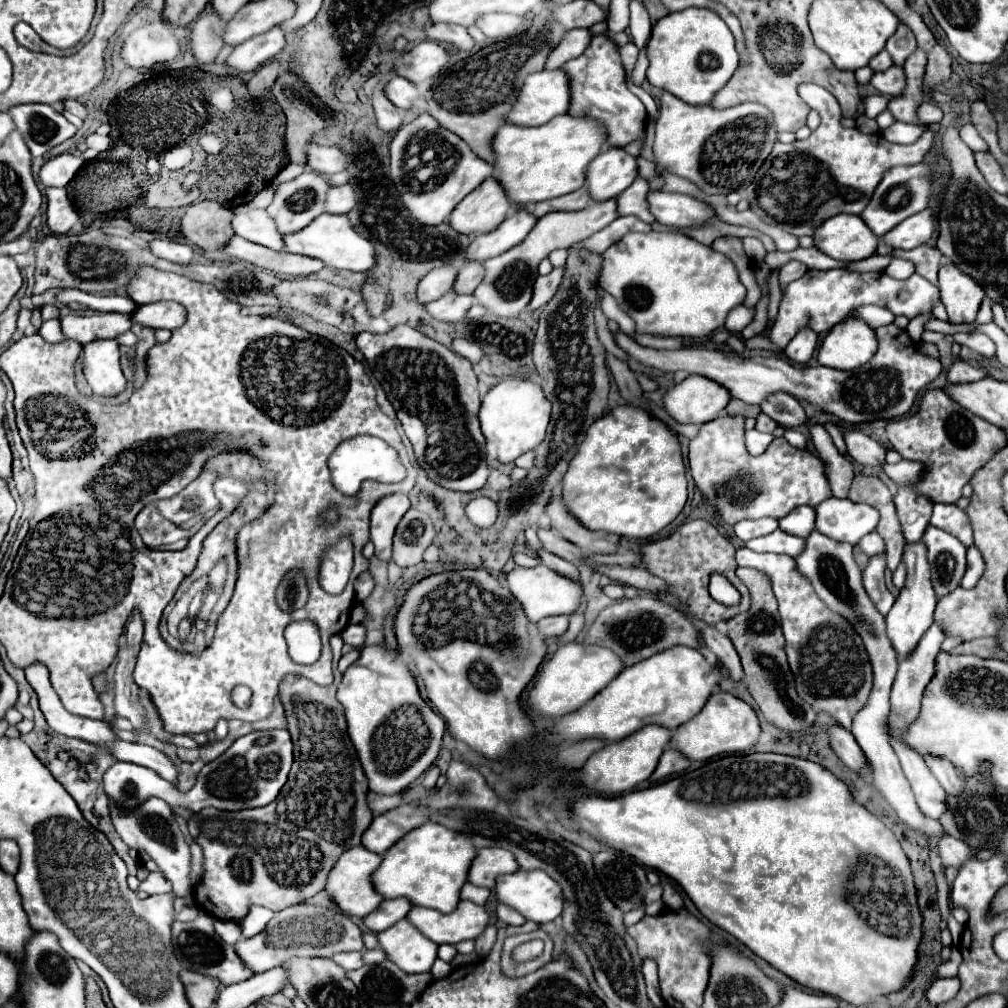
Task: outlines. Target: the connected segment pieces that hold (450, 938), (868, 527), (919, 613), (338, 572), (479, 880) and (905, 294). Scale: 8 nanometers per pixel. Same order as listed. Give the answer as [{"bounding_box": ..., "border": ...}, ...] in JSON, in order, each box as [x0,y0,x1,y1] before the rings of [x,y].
[{"bounding_box":[407,901,491,945],"border":[[[461,901],[459,907],[449,915],[443,915],[435,909],[413,907],[407,919],[419,931],[423,931],[425,937],[439,945],[441,943],[455,945],[465,939],[475,941],[491,921],[487,907],[475,905],[473,901]]]},{"bounding_box":[815,497,879,545],"border":[[[837,497],[815,505],[815,515],[815,529],[819,533],[851,545],[857,545],[861,537],[875,531],[879,523],[879,511],[875,507]]]},{"bounding_box":[887,541,935,659],"border":[[[923,541],[907,545],[903,563],[907,565],[907,581],[905,587],[901,589],[899,597],[895,599],[889,615],[887,615],[887,637],[891,639],[891,645],[895,647],[895,653],[899,659],[905,659],[911,655],[911,651],[917,647],[919,639],[927,633],[927,629],[933,625],[933,611],[935,611],[935,591],[929,581],[929,563],[927,563],[927,551]]]},{"bounding_box":[319,539,353,593],"border":[[[341,539],[323,557],[319,571],[321,587],[327,593],[341,593],[347,585],[351,567],[353,567],[353,545],[349,539]]]},{"bounding_box":[469,847,519,889],"border":[[[501,847],[479,849],[473,867],[469,871],[469,883],[477,887],[495,889],[495,879],[511,871],[519,871],[519,863],[511,855],[511,851]]]},{"bounding_box":[769,269,939,349],"border":[[[809,269],[803,277],[799,277],[797,281],[785,287],[773,329],[769,327],[769,337],[775,345],[785,349],[787,343],[803,327],[815,331],[817,335],[827,333],[833,325],[847,319],[851,311],[855,311],[855,307],[879,305],[879,307],[887,307],[895,315],[905,315],[913,319],[915,315],[929,313],[937,299],[939,299],[939,289],[917,273],[913,273],[905,281],[897,281],[881,271],[879,273],[857,273],[857,271],[847,271],[847,269],[829,269],[829,271]]]}]

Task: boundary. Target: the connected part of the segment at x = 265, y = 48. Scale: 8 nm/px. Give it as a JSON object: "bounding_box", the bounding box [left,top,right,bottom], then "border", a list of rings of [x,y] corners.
{"bounding_box":[227,27,285,73],"border":[[[273,27],[267,33],[255,35],[247,39],[247,43],[235,47],[235,51],[227,59],[227,65],[233,69],[233,73],[255,71],[265,61],[273,59],[283,47],[285,47],[285,33],[281,27]]]}

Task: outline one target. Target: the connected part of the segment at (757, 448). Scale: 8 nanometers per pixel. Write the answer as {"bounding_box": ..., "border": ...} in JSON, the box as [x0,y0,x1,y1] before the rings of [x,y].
{"bounding_box":[745,429,773,455],"border":[[[755,429],[745,433],[745,445],[751,455],[761,455],[771,441],[773,441],[773,435],[769,435],[769,433],[759,433]]]}

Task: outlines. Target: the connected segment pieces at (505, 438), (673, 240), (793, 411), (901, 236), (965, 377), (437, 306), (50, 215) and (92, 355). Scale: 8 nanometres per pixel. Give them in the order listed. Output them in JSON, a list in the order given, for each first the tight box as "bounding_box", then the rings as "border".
[{"bounding_box":[479,379,551,463],"border":[[[507,379],[495,385],[485,395],[479,411],[481,429],[487,439],[487,445],[495,449],[495,455],[501,463],[513,463],[519,455],[535,449],[545,439],[549,417],[551,401],[545,397],[541,385],[523,379]]]},{"bounding_box":[599,231,745,337],"border":[[[677,231],[627,233],[603,253],[603,259],[599,283],[637,323],[637,333],[705,337],[723,327],[727,313],[745,301],[735,263]]]},{"bounding_box":[759,393,807,427],"border":[[[773,393],[759,407],[765,411],[765,415],[785,427],[803,427],[807,423],[807,415],[801,403],[787,393]]]},{"bounding_box":[883,209,935,249],"border":[[[931,209],[911,215],[907,221],[899,223],[893,231],[889,231],[883,241],[893,249],[915,249],[917,245],[927,243],[935,233],[935,217]]]},{"bounding_box":[947,359,985,383],"border":[[[961,359],[951,363],[951,367],[947,371],[949,383],[971,383],[971,381],[979,381],[983,377],[985,377],[983,369],[973,367],[973,365],[969,365],[967,361],[961,361]]]},{"bounding_box":[427,291,475,321],"border":[[[449,291],[447,295],[443,295],[437,301],[427,303],[427,311],[439,319],[439,321],[461,321],[465,317],[465,313],[469,311],[469,307],[475,303],[473,295],[459,295],[455,291]]]},{"bounding_box":[47,189,81,233],"border":[[[47,189],[47,205],[47,225],[53,233],[69,233],[73,227],[79,225],[81,217],[73,209],[65,189]]]},{"bounding_box":[83,339,127,397],"border":[[[103,339],[103,341],[93,341],[93,343],[83,345],[83,359],[85,359],[83,371],[85,371],[85,377],[87,377],[89,385],[95,389],[95,395],[99,391],[103,391],[107,395],[99,395],[99,397],[117,397],[125,391],[127,379],[123,375],[120,358],[119,343],[115,339]]]}]

